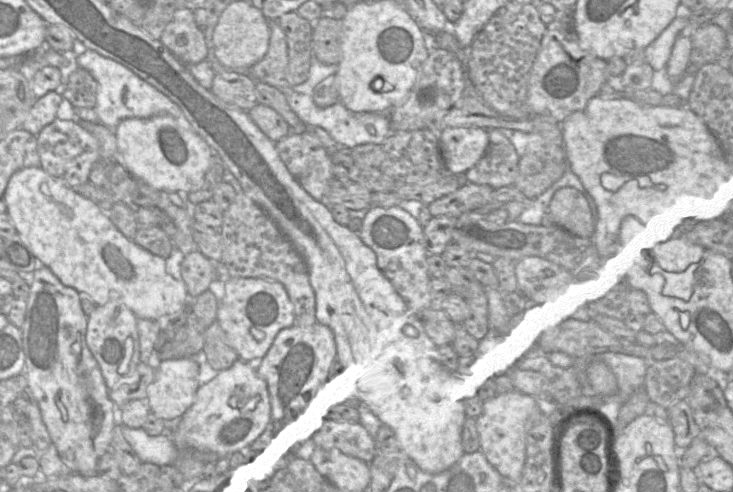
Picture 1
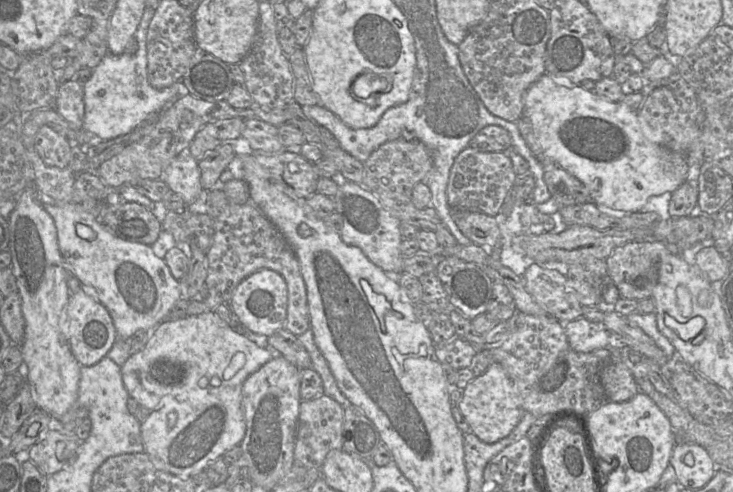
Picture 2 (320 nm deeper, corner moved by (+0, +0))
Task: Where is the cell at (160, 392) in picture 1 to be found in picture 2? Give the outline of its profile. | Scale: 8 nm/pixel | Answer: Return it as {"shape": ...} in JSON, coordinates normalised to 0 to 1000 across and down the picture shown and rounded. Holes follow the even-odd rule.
{"shape":[[[291,632],[270,640],[254,642],[243,650],[225,648],[210,671],[198,705],[180,722],[164,746],[168,780],[176,805],[202,833],[210,833],[228,803],[244,797],[263,797],[269,789],[286,789],[303,795],[307,789],[330,785],[333,774],[375,720],[356,707],[338,687],[321,675],[306,650]]]}

